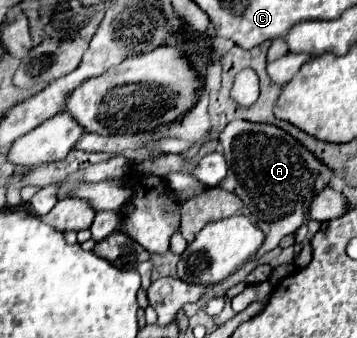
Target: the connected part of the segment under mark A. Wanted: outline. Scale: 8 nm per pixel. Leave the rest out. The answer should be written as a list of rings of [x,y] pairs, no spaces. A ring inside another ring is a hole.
[[[238,119],[224,127],[220,133],[220,143],[224,145],[224,157],[228,163],[228,177],[224,177],[220,187],[236,193],[250,209],[258,227],[264,231],[264,247],[256,253],[256,257],[262,257],[272,251],[282,237],[294,233],[302,223],[306,223],[306,209],[312,197],[330,183],[334,173],[292,135],[276,125]]]

